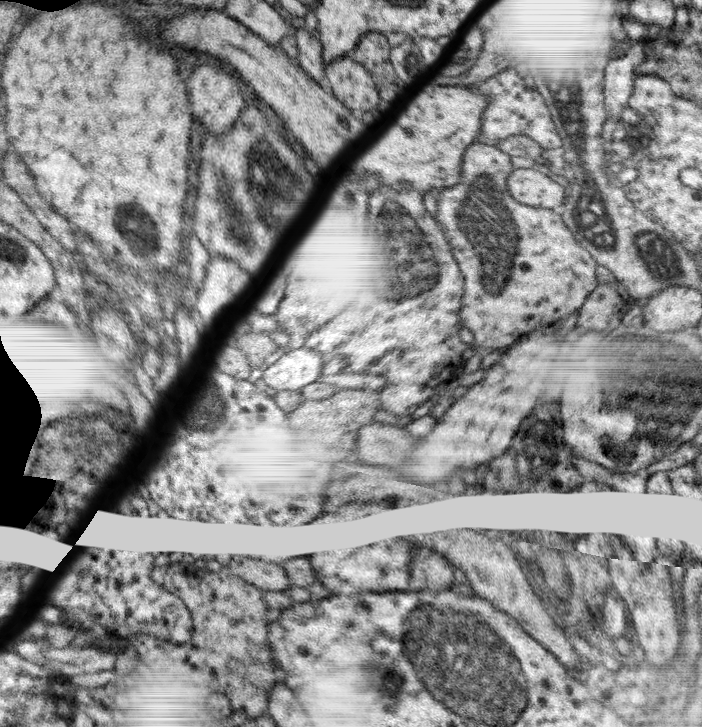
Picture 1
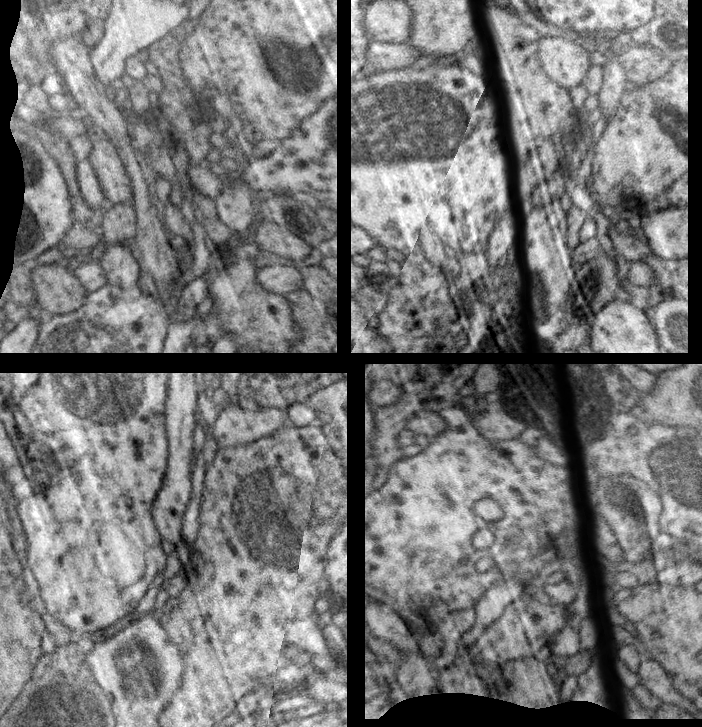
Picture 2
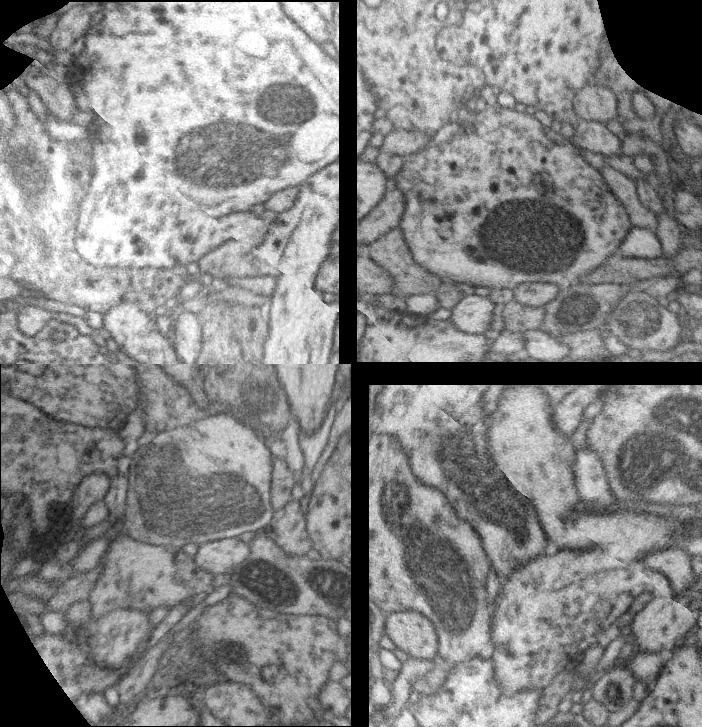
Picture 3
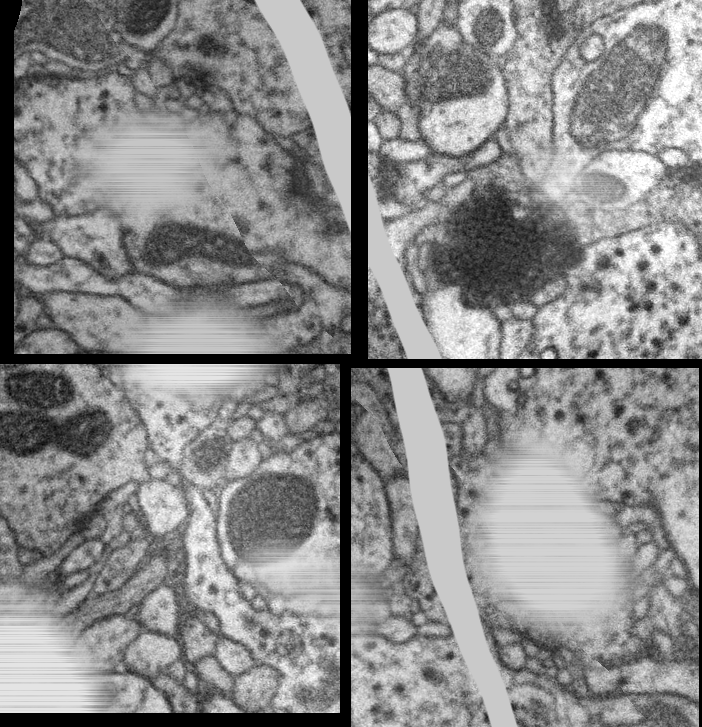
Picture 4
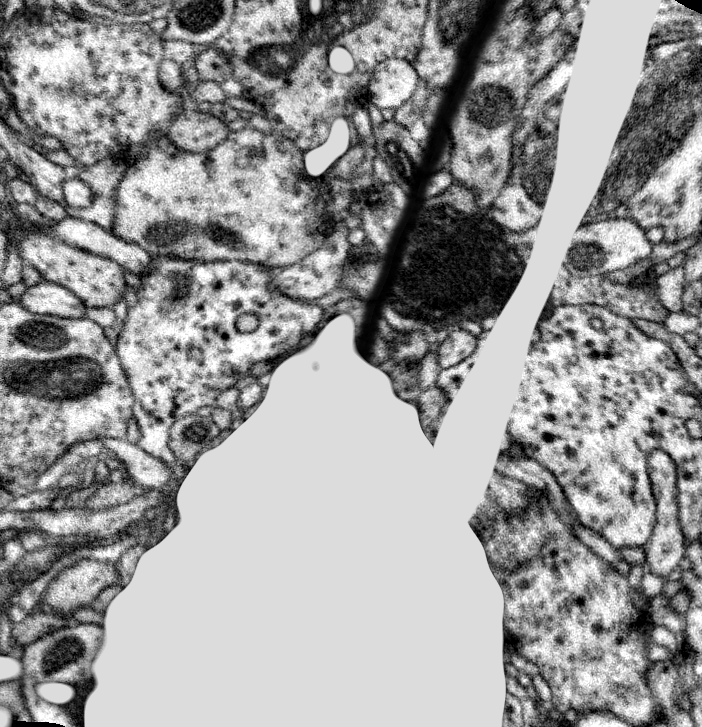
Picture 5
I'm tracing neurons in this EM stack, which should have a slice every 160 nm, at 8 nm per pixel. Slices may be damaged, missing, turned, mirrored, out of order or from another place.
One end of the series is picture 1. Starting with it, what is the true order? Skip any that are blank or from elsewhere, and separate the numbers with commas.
1, 3, 4, 5, 2

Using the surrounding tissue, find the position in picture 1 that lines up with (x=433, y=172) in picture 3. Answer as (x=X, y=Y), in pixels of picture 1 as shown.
(x=256, y=503)

